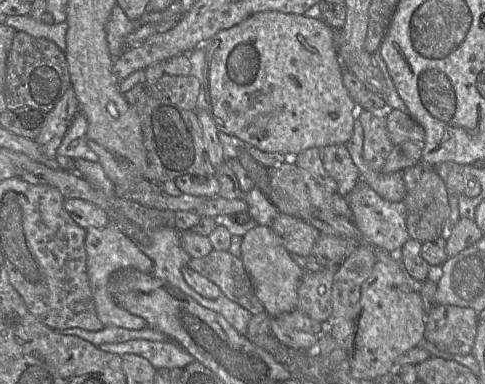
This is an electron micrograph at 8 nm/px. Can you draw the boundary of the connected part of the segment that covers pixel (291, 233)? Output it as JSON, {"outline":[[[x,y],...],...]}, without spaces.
{"outline":[[[279,213],[270,225],[281,244],[289,253],[306,258],[321,232],[304,220]]]}

